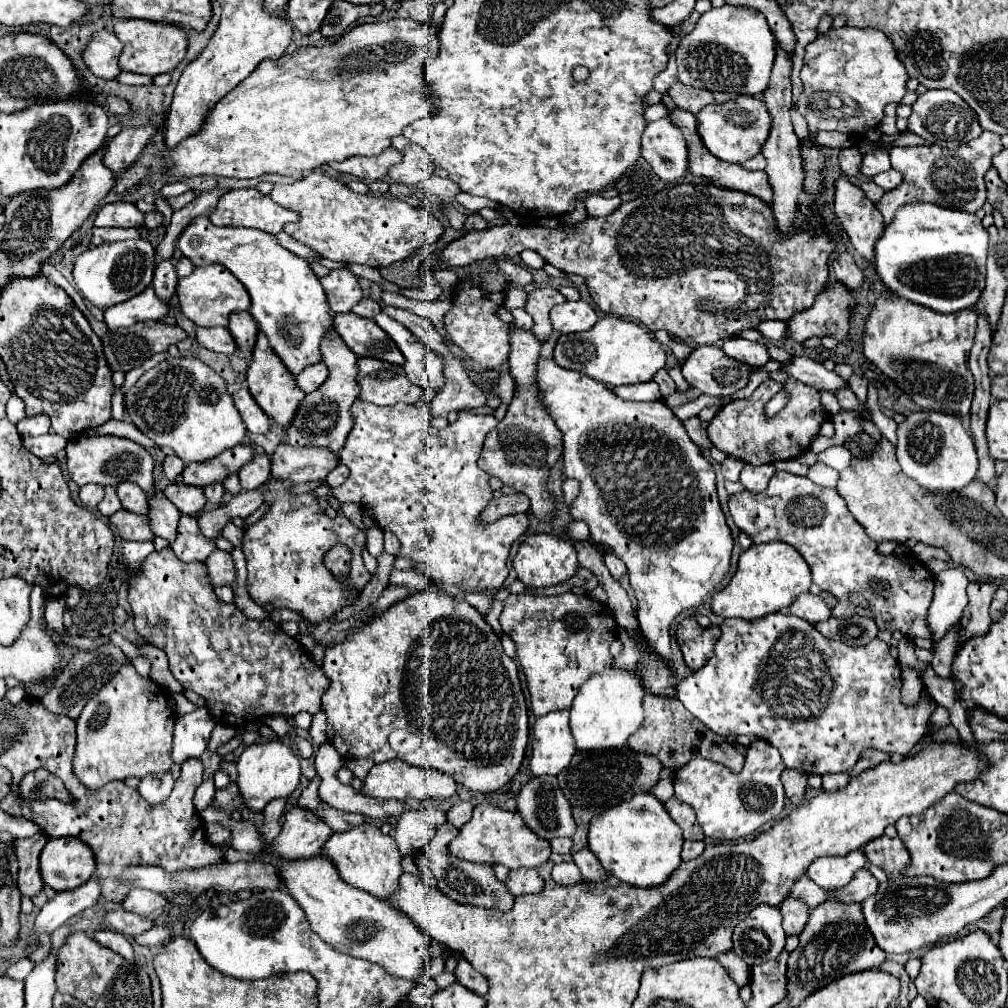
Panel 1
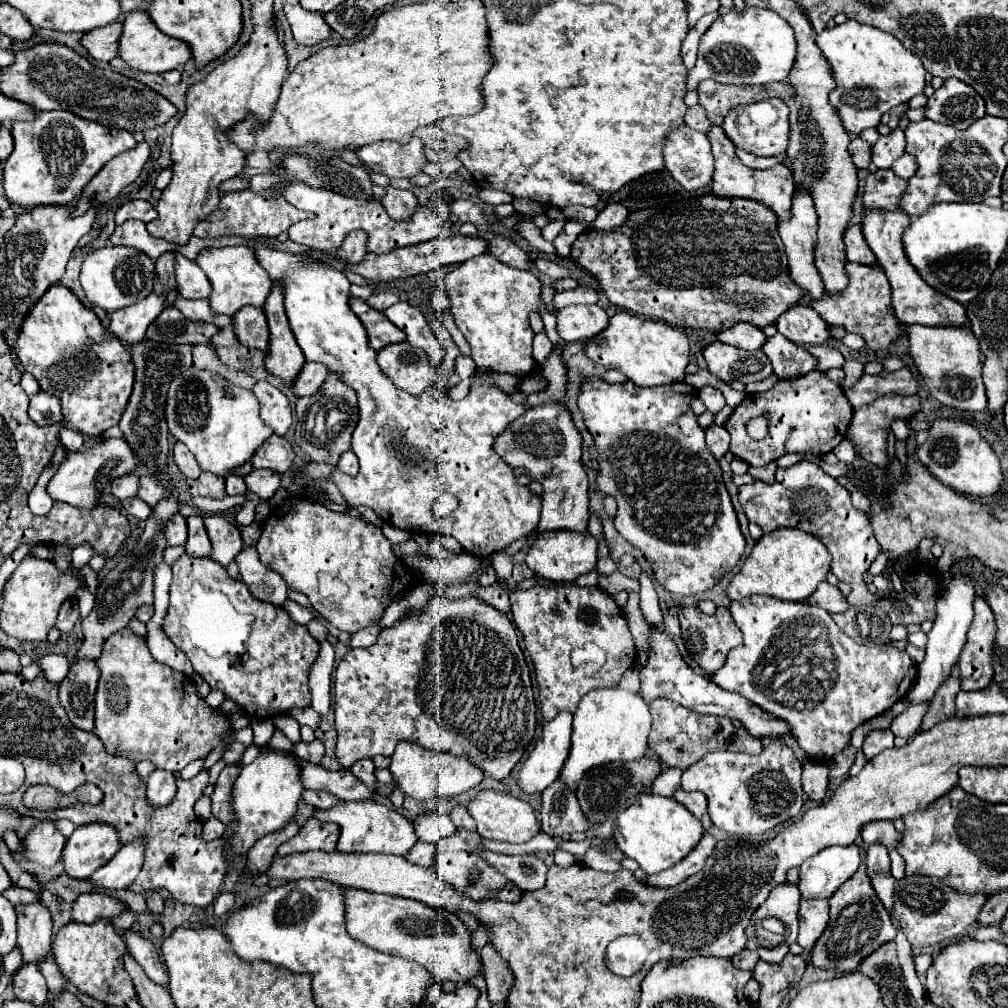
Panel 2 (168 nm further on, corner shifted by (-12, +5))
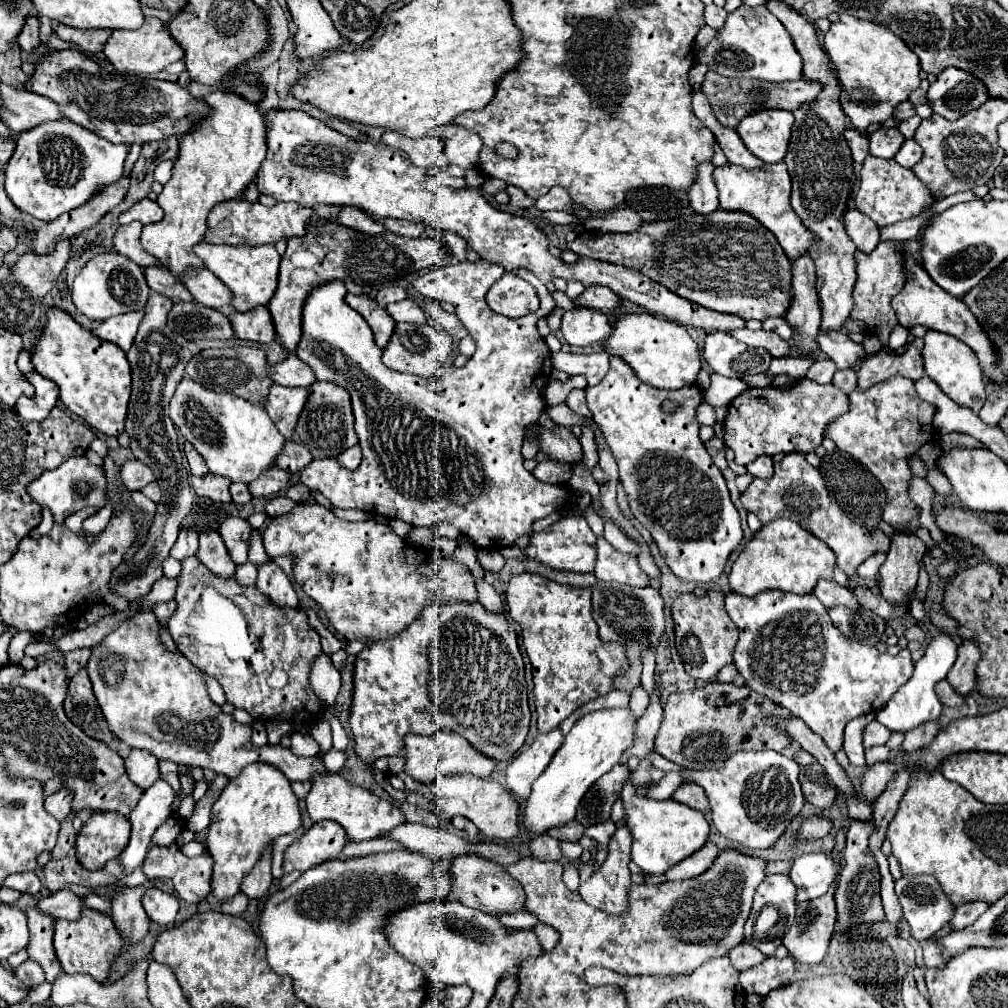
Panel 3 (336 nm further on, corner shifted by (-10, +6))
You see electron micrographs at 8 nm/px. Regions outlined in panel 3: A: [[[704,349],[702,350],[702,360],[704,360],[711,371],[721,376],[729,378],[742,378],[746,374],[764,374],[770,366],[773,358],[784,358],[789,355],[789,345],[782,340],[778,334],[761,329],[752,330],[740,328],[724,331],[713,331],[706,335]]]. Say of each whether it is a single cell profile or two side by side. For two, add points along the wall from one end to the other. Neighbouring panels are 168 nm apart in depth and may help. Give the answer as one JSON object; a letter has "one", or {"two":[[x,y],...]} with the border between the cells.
{"A":{"two":[[729,332],[744,344],[764,348],[773,357]]}}

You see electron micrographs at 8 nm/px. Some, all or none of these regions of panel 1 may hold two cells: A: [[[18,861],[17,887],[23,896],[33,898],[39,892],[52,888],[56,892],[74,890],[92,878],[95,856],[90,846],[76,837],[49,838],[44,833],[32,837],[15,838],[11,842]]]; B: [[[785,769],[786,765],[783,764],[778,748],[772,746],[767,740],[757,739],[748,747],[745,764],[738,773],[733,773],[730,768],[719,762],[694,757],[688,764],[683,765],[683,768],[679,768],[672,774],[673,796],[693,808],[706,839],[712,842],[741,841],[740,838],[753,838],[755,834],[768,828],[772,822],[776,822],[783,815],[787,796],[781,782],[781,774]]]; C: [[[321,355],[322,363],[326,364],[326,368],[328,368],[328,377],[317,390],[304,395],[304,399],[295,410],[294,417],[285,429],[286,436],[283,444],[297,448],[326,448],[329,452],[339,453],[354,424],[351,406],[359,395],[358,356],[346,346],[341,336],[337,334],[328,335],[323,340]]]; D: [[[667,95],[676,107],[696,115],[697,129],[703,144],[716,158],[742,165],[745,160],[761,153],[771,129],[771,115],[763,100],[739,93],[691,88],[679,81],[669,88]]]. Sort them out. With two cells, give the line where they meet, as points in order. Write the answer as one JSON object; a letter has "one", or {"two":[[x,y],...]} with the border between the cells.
{"A":{"two":[[49,838],[38,858],[41,879],[46,888]]},"B":"one","C":"one","D":{"two":[[739,96],[727,99],[722,103],[708,104],[697,115]]}}

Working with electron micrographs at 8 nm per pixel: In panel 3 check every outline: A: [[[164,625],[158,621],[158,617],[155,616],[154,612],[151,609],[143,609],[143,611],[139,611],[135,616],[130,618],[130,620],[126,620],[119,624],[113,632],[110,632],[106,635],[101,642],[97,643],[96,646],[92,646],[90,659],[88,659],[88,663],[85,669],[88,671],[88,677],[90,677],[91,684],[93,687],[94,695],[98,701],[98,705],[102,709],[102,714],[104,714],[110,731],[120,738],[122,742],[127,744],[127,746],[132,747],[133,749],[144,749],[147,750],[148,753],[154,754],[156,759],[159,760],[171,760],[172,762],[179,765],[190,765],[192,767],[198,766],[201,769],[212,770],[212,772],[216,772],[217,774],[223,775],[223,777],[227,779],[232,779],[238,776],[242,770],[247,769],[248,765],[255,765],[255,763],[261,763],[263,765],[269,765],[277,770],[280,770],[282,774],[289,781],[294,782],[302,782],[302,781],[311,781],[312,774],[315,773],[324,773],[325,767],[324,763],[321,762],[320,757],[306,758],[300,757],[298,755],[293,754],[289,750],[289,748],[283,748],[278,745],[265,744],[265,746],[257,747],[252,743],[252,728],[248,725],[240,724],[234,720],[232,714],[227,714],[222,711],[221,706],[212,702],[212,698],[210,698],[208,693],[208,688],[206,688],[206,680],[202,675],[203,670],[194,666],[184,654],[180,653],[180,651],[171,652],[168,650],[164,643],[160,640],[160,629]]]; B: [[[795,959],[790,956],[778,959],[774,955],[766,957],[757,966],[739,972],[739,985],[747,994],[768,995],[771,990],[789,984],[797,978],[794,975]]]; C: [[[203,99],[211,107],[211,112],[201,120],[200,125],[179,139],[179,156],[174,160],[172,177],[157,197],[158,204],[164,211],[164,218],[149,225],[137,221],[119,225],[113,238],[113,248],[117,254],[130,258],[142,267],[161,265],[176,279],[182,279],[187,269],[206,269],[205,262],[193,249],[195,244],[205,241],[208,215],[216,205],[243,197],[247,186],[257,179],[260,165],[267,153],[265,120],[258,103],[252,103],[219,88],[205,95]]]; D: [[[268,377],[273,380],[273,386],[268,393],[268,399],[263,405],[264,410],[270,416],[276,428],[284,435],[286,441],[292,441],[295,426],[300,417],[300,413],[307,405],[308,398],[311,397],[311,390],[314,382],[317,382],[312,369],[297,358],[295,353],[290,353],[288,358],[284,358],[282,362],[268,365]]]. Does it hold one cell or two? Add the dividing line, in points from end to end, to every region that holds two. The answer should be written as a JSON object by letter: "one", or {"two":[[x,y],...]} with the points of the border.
{"A":"one","B":"one","C":{"two":[[143,225],[140,233],[140,245],[159,264]]},"D":{"two":[[273,383],[290,387],[308,387]]}}

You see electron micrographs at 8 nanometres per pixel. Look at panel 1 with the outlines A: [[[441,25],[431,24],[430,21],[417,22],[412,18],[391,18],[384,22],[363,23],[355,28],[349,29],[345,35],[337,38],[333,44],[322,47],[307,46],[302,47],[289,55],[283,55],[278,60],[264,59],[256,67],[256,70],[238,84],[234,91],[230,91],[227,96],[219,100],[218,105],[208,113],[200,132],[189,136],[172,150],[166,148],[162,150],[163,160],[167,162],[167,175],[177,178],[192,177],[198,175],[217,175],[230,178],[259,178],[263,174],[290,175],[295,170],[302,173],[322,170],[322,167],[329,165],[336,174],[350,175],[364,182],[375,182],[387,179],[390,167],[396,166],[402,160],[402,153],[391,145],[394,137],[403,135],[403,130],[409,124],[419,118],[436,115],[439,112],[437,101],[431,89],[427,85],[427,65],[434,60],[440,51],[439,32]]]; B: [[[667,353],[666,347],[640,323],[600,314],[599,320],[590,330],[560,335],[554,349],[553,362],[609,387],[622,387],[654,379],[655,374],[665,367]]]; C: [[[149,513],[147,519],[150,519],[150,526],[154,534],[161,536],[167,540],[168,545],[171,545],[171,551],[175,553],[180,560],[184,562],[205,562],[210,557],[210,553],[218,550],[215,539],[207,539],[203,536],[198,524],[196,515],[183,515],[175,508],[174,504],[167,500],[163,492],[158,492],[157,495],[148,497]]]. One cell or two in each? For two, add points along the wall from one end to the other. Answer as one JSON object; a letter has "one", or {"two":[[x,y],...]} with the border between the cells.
{"A":{"two":[[390,145],[377,155],[353,155],[342,161],[332,160],[328,164]]},"B":"one","C":{"two":[[183,515],[179,518],[171,545]]}}

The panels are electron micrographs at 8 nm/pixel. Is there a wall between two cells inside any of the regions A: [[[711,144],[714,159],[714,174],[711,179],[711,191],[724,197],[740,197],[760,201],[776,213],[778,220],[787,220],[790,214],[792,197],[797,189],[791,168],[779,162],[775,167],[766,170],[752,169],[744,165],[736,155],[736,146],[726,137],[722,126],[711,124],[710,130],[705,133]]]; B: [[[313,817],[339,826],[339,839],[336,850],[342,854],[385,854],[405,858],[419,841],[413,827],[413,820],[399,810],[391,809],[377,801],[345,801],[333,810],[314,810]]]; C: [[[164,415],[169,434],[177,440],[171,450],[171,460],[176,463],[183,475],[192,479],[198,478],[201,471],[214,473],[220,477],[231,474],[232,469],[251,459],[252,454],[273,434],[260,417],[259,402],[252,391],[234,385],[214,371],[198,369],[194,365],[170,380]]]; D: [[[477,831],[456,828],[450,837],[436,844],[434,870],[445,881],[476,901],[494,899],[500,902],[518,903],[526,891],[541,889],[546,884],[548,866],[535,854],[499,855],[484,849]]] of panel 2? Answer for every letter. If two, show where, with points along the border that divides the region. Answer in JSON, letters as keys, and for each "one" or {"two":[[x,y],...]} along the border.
{"A":"one","B":"one","C":{"two":[[177,442],[180,441],[188,449],[201,470]]},"D":{"two":[[484,849],[479,849],[477,852],[522,892]]}}

